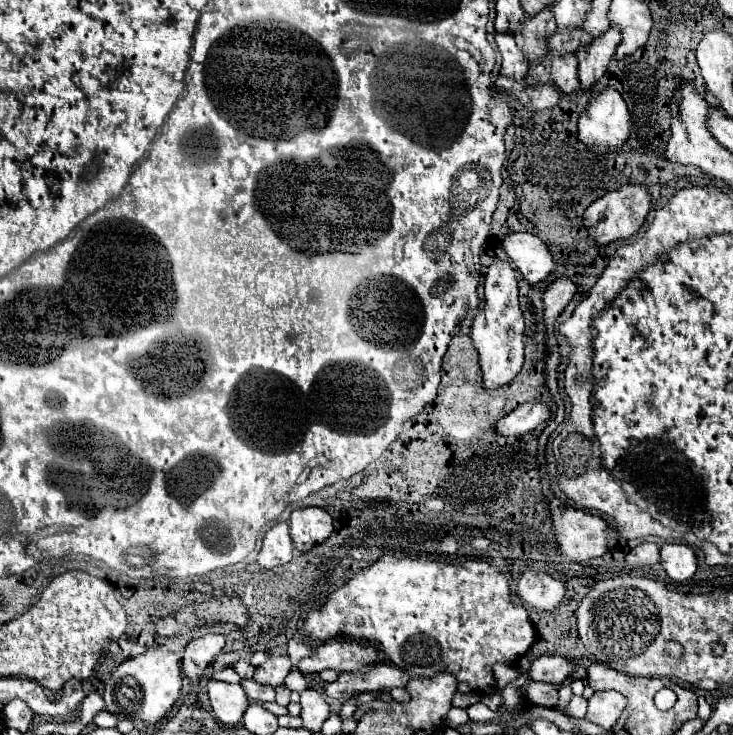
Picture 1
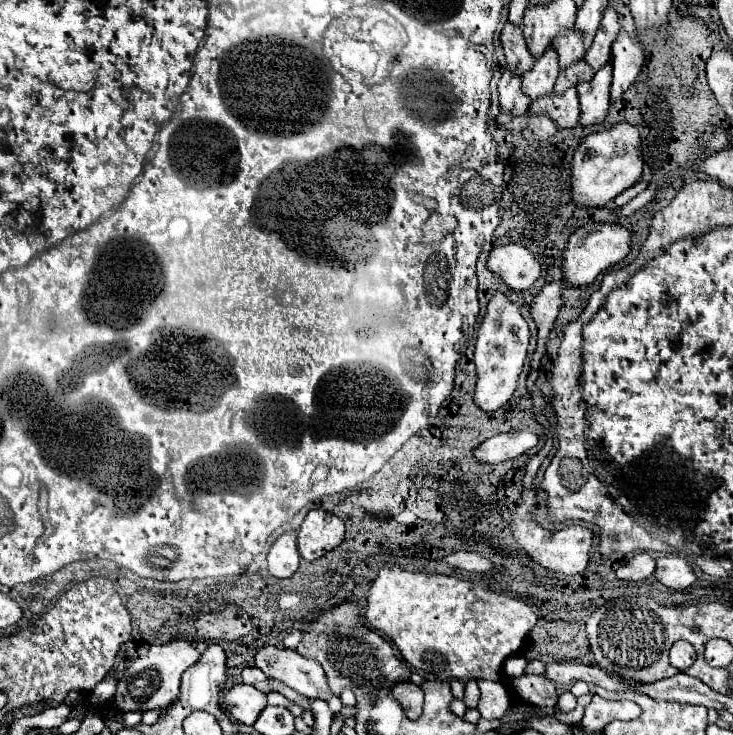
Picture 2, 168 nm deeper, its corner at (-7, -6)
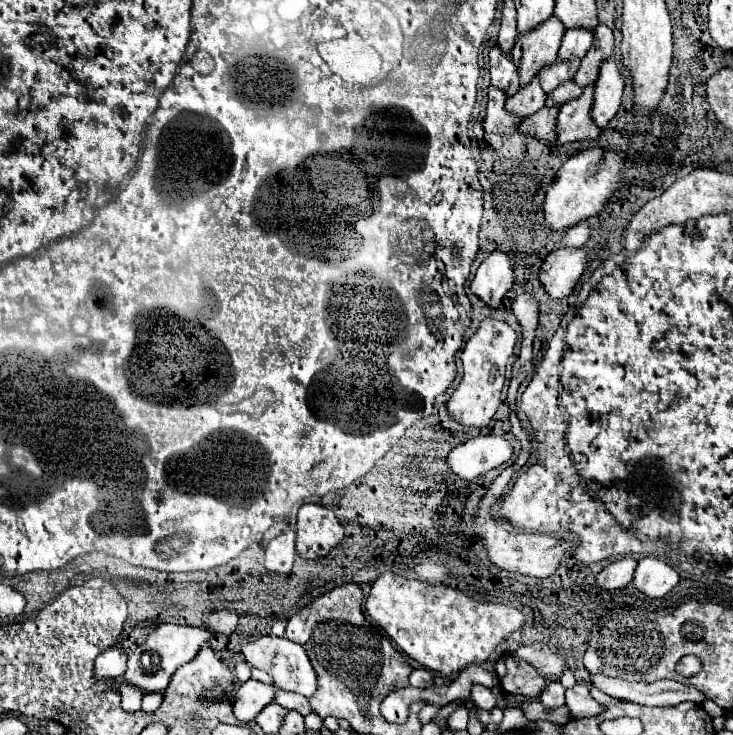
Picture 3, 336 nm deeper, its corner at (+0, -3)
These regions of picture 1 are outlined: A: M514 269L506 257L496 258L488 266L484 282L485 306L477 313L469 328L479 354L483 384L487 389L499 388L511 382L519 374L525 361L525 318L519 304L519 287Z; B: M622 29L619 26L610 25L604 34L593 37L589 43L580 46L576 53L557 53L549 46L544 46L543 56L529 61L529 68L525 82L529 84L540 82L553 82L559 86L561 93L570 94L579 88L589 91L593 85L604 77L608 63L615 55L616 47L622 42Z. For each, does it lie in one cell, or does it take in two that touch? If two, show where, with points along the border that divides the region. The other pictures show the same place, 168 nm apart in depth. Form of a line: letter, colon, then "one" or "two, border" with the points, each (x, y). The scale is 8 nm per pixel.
A: one
B: two, border (575, 53), (577, 58), (577, 75), (581, 87)

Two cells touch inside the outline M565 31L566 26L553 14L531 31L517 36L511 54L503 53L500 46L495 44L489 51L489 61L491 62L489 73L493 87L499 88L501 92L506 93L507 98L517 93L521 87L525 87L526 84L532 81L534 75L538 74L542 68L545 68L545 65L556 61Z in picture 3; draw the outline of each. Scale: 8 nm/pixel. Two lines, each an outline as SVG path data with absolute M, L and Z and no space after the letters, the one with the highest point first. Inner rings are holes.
M553 14L531 31L517 36L511 57L518 67L521 87L530 83L545 65L556 61L565 31L566 26Z
M497 44L490 49L489 57L491 84L510 98L521 88L517 65L512 61L511 54L503 53Z

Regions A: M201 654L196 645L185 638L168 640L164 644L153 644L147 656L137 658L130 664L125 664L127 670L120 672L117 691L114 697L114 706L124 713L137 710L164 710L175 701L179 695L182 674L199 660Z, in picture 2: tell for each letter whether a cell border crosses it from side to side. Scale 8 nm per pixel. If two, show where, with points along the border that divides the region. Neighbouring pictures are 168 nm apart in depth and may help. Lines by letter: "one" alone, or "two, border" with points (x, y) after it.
A: one

